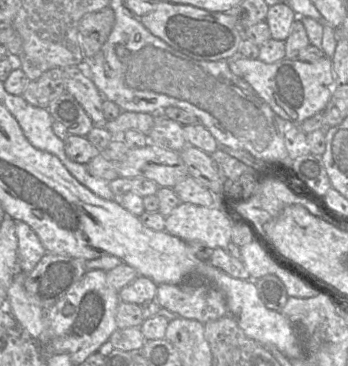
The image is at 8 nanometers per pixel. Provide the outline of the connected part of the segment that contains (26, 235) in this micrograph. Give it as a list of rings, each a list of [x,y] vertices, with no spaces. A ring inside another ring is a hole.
[[[23,221],[16,222],[18,239],[18,269],[23,273],[32,271],[47,253],[35,231]]]

